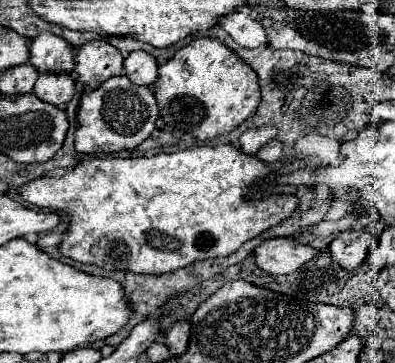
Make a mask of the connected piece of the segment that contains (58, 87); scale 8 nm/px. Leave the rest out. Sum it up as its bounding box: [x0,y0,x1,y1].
[33,73,75,105]

